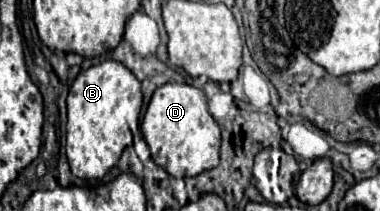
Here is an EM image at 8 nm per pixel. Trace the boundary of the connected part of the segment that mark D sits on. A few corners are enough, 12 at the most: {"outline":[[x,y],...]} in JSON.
{"outline":[[158,86],[140,130],[174,178],[220,162],[200,88]]}

